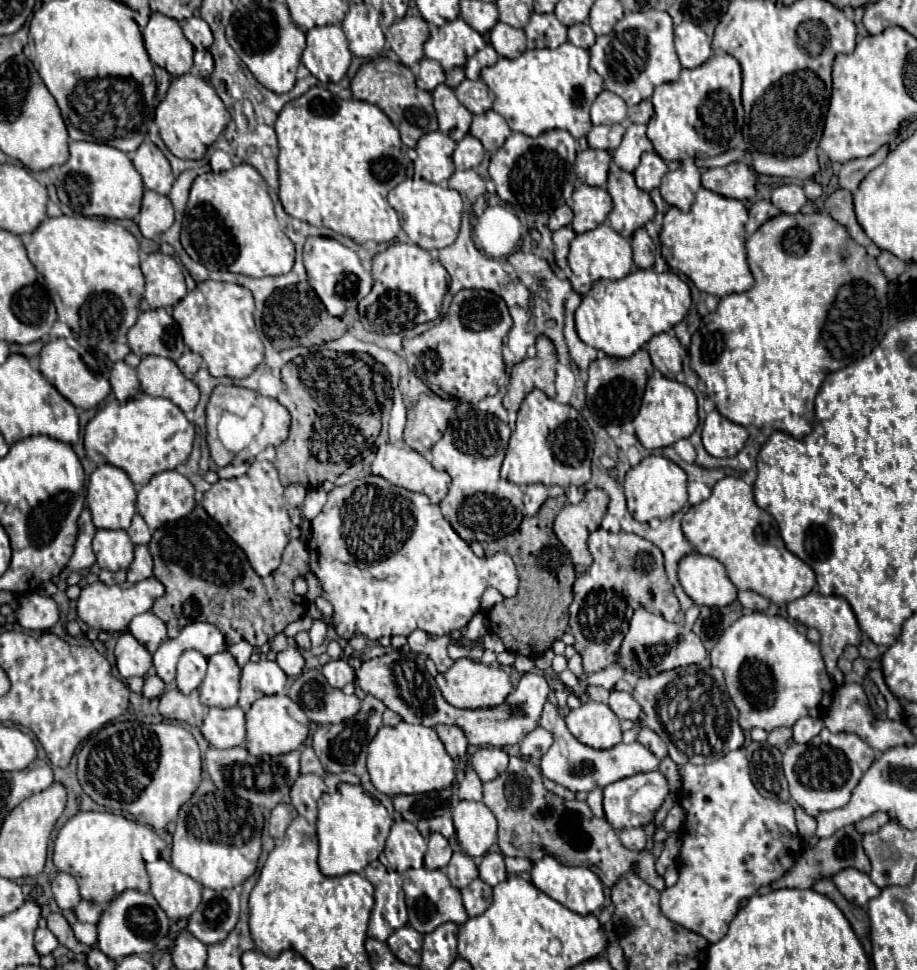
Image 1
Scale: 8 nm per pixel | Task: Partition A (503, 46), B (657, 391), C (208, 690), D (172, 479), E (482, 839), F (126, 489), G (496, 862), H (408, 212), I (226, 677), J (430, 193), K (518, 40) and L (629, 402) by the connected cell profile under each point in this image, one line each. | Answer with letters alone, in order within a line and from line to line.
A K
B
C I
D
E
F
G
H J
L

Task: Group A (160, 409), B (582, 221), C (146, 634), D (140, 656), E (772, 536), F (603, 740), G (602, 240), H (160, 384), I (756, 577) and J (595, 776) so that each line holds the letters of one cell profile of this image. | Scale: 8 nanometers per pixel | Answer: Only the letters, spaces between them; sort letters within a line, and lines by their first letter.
A
B
C
D
E I
F
G
H
J

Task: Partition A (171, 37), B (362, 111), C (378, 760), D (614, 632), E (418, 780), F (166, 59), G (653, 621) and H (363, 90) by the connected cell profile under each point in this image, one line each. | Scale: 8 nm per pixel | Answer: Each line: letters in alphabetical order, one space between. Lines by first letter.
A F
B
C E
D
G
H

